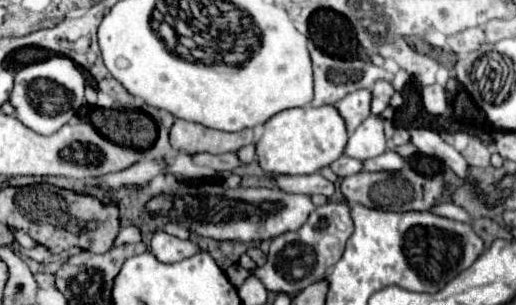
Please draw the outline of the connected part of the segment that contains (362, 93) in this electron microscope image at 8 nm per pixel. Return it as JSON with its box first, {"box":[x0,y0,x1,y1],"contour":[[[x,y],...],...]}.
{"box":[333,90,371,134],"contour":[[[355,90],[333,104],[337,112],[343,116],[347,132],[351,134],[371,112],[371,92],[369,90]]]}

